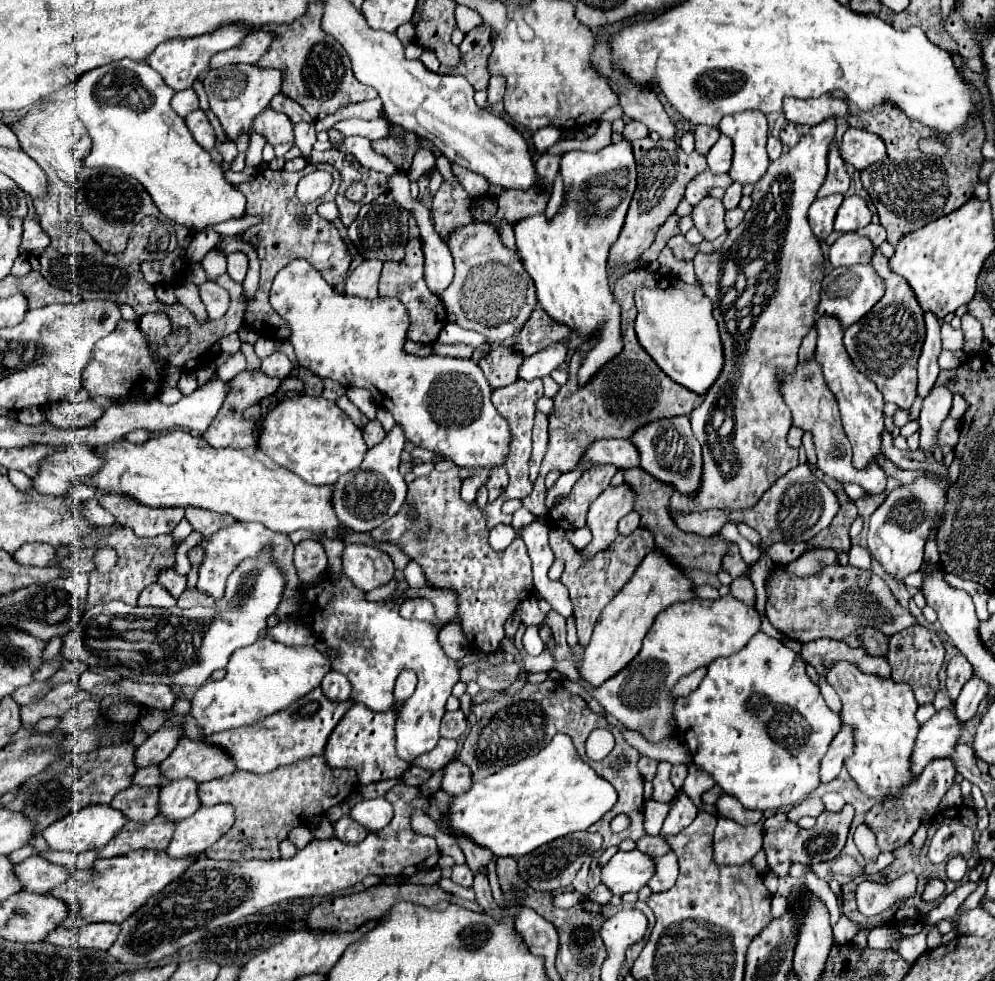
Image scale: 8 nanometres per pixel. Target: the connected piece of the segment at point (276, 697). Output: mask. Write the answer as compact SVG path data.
M260 636L256 644L244 646L232 654L224 680L208 682L196 692L190 714L196 716L206 736L240 728L306 696L310 690L320 686L330 668L330 660L314 646L284 646L268 636Z

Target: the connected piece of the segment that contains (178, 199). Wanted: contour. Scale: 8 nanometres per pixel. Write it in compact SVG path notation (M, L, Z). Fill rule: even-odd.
M120 60L80 76L80 80L76 80L74 84L74 104L78 118L84 122L92 138L92 152L86 158L86 164L118 168L124 174L134 176L152 196L158 210L168 220L186 226L190 232L202 232L208 226L218 224L218 220L222 222L222 220L244 218L246 214L244 194L238 192L236 186L224 178L222 166L214 162L212 156L204 148L200 148L200 144L196 144L188 126L184 124L184 118L180 118L172 110L170 106L172 96L174 90L146 62Z

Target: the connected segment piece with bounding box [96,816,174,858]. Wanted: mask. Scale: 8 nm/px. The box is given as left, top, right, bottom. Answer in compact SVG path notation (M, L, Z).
M156 816L154 820L142 826L126 822L124 828L96 854L98 858L114 858L134 850L162 852L170 844L172 832L174 832L174 824L168 824L168 820L160 820L160 816Z

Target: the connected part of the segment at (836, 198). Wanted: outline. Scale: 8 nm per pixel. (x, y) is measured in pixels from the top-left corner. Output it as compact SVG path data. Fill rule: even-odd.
M832 194L812 202L808 210L808 222L812 232L818 236L818 240L824 240L834 230L834 216L842 200L844 200L842 194Z

